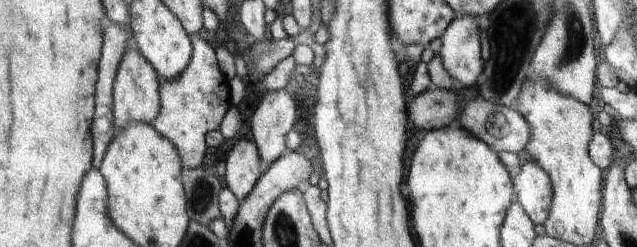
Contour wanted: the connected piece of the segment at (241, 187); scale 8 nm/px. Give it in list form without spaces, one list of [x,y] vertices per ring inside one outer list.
[[[244,137],[226,155],[227,172],[224,176],[227,188],[241,203],[261,179],[259,162],[261,155],[257,145]]]

